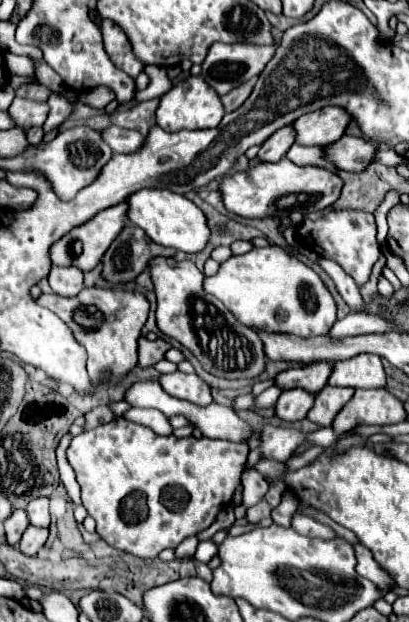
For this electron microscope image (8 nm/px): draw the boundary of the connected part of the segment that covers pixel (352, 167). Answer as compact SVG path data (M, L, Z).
M342 136L338 142L324 146L324 158L338 170L348 172L364 170L370 164L374 152L376 148L370 142L356 136Z

